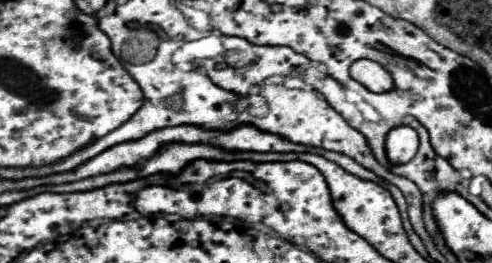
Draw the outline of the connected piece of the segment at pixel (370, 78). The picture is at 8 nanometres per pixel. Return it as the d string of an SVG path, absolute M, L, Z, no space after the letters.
M356 60L350 66L350 76L370 92L384 94L384 90L392 90L392 76L384 66L372 60Z

